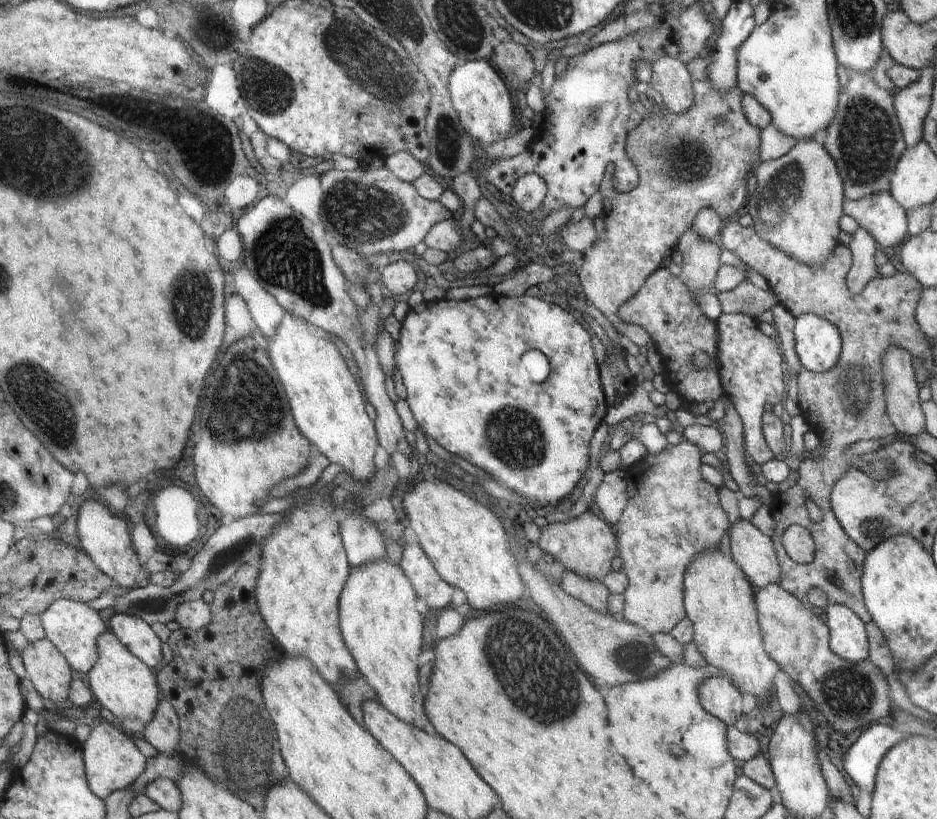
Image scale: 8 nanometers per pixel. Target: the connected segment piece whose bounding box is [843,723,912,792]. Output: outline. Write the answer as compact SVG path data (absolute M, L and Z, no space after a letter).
M882 723L868 727L852 743L848 753L844 755L844 770L850 774L854 782L858 782L866 792L873 792L875 774L880 761L894 743L909 737L912 734L902 733L895 726L886 726Z

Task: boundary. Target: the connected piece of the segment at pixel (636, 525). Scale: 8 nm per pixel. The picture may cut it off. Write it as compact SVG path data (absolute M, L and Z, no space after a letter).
M683 441L678 445L668 445L666 450L661 451L659 455L646 455L639 463L634 466L629 467L628 480L627 480L627 505L622 511L619 521L616 524L617 528L617 544L618 556L622 558L622 568L620 571L624 571L627 574L629 585L627 589L623 592L625 598L625 605L623 608L624 620L630 624L638 625L645 629L646 632L653 634L669 633L680 620L685 617L685 572L688 570L690 563L697 559L698 555L701 555L702 551L706 549L718 549L719 542L721 541L722 535L729 526L729 520L727 519L726 513L720 504L719 492L715 486L707 483L702 476L700 476L700 458L703 454L700 454L700 448L698 445L692 444L690 441Z

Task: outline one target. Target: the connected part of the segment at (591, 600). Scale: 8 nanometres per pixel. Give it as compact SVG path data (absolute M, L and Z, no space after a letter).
M564 571L561 587L570 596L583 602L592 610L609 614L611 592L600 581L591 581L570 571Z

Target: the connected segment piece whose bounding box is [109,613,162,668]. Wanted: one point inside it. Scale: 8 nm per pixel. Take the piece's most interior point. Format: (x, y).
(136, 634)

